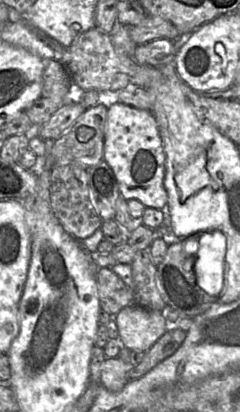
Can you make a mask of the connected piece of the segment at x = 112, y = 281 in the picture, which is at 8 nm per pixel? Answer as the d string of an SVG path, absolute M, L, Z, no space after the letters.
M102 267L96 273L100 308L116 315L123 308L134 304L134 292L111 268Z

